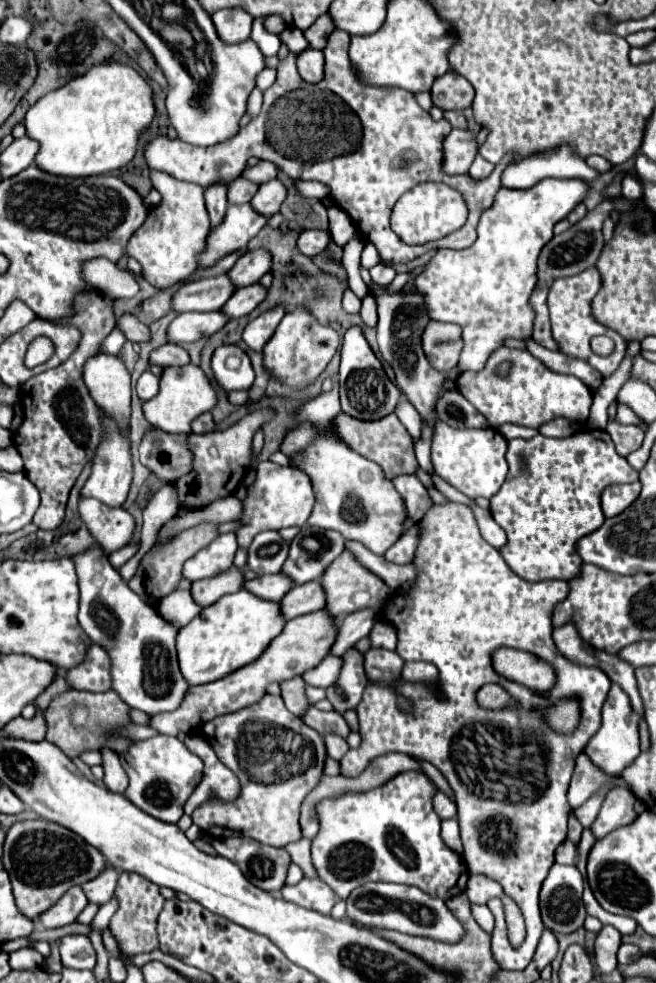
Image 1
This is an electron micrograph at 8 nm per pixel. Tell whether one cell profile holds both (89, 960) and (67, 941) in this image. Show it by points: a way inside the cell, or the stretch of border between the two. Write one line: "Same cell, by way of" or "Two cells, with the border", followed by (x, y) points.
Same cell, by way of (73, 962), (66, 955)

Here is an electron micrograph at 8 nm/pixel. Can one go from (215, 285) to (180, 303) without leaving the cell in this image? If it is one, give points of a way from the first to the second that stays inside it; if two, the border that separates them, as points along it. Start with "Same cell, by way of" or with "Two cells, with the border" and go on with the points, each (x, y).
Same cell, by way of (181, 293)

